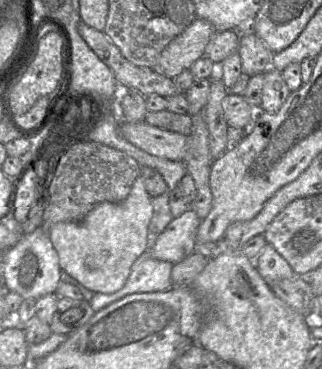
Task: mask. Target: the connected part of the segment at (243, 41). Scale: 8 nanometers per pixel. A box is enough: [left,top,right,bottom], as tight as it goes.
[238,32,275,77]

